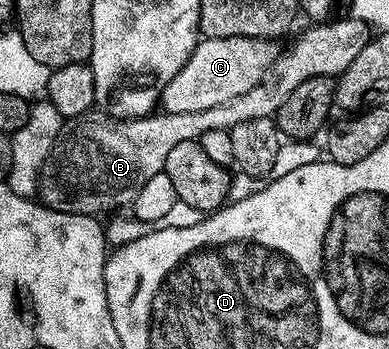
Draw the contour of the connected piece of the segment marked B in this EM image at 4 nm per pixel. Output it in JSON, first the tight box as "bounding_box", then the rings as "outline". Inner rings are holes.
{"bounding_box":[40,20,371,215],"outline":[[[348,20],[310,24],[310,29],[294,43],[293,50],[276,62],[277,78],[274,81],[262,81],[247,91],[247,95],[231,99],[229,105],[211,107],[198,113],[157,111],[134,121],[110,120],[105,115],[65,119],[58,133],[64,141],[60,142],[56,151],[49,153],[48,162],[40,172],[40,204],[64,213],[90,215],[109,213],[120,205],[132,206],[143,183],[147,183],[151,175],[164,173],[167,155],[171,155],[178,143],[197,141],[204,132],[212,129],[231,130],[247,120],[273,117],[299,83],[307,83],[307,79],[312,77],[339,78],[371,40],[370,26],[364,21]]]}

